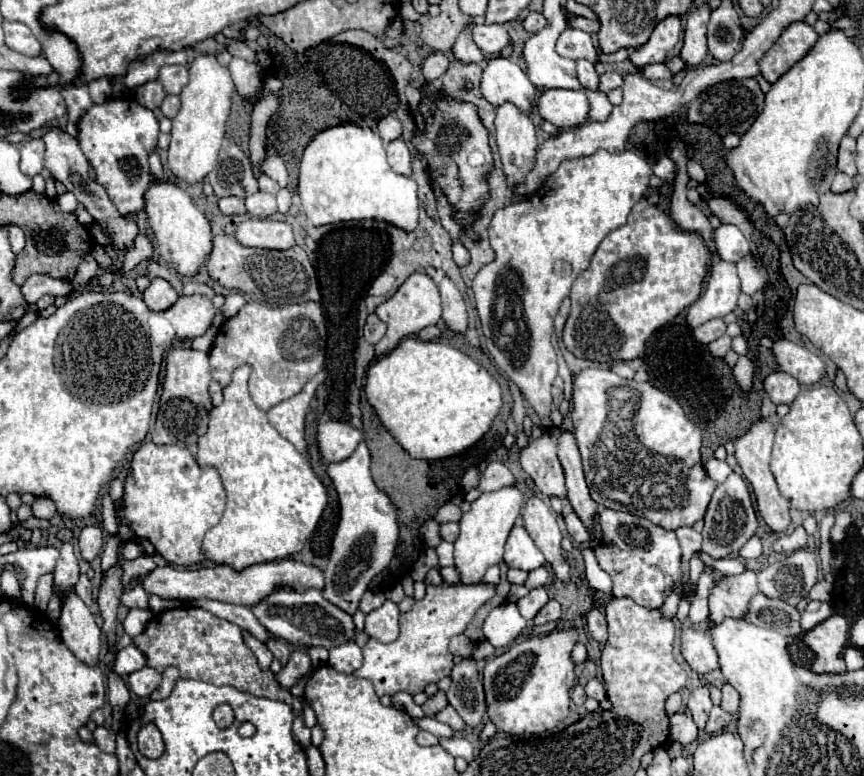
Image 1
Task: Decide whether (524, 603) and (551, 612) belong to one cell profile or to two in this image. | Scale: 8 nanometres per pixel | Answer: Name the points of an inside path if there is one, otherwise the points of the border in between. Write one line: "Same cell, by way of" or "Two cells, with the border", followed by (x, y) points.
Two cells, with the border (533, 619), (537, 612), (551, 598)

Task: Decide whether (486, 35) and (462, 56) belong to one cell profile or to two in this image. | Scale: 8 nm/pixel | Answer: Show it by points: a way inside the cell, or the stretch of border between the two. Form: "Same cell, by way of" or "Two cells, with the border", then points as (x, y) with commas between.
Two cells, with the border (485, 23), (483, 25), (474, 25), (471, 33), (475, 44), (477, 44), (487, 58)

